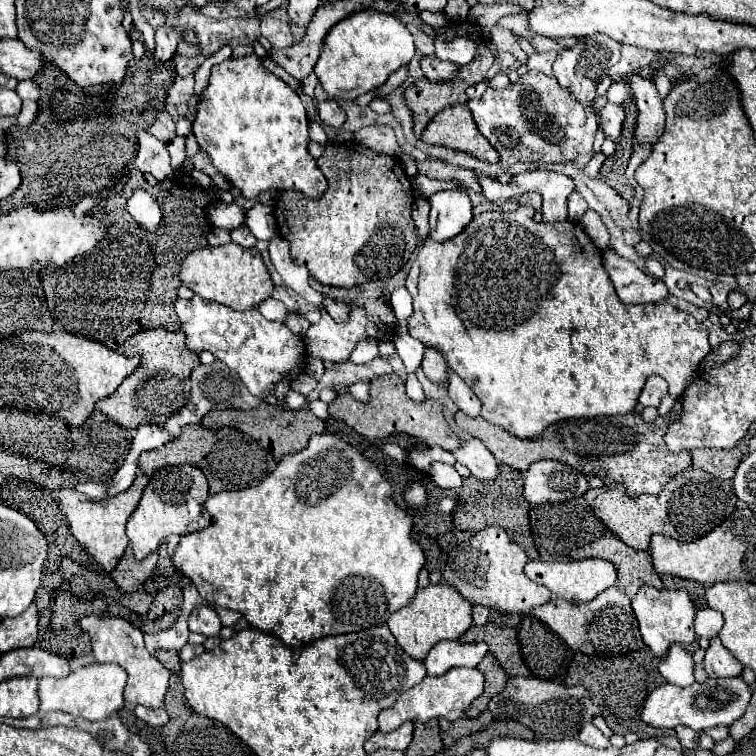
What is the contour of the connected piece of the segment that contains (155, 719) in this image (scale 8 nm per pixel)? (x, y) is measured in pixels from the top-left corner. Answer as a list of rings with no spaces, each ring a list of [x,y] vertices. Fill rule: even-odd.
[[[137,705],[135,707],[135,715],[139,719],[143,719],[147,725],[153,725],[153,727],[159,727],[159,725],[165,725],[169,721],[167,713],[161,711],[161,709],[147,709],[143,705]]]

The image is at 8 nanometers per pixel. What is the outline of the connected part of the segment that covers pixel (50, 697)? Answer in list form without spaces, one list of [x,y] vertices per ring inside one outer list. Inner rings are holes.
[[[93,663],[87,667],[81,667],[73,671],[71,675],[57,679],[57,677],[45,677],[39,679],[39,699],[41,711],[65,711],[75,717],[83,717],[89,721],[103,721],[111,713],[121,711],[125,707],[123,689],[125,689],[127,673],[119,665],[111,663]]]

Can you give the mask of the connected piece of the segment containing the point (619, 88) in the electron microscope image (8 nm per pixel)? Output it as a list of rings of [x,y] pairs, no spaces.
[[[613,83],[607,91],[607,99],[617,99],[621,105],[635,105],[635,99],[633,99],[633,93],[631,89],[625,85],[625,83]]]

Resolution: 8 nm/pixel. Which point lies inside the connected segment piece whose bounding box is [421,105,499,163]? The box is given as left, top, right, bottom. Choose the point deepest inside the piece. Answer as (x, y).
(453, 127)

